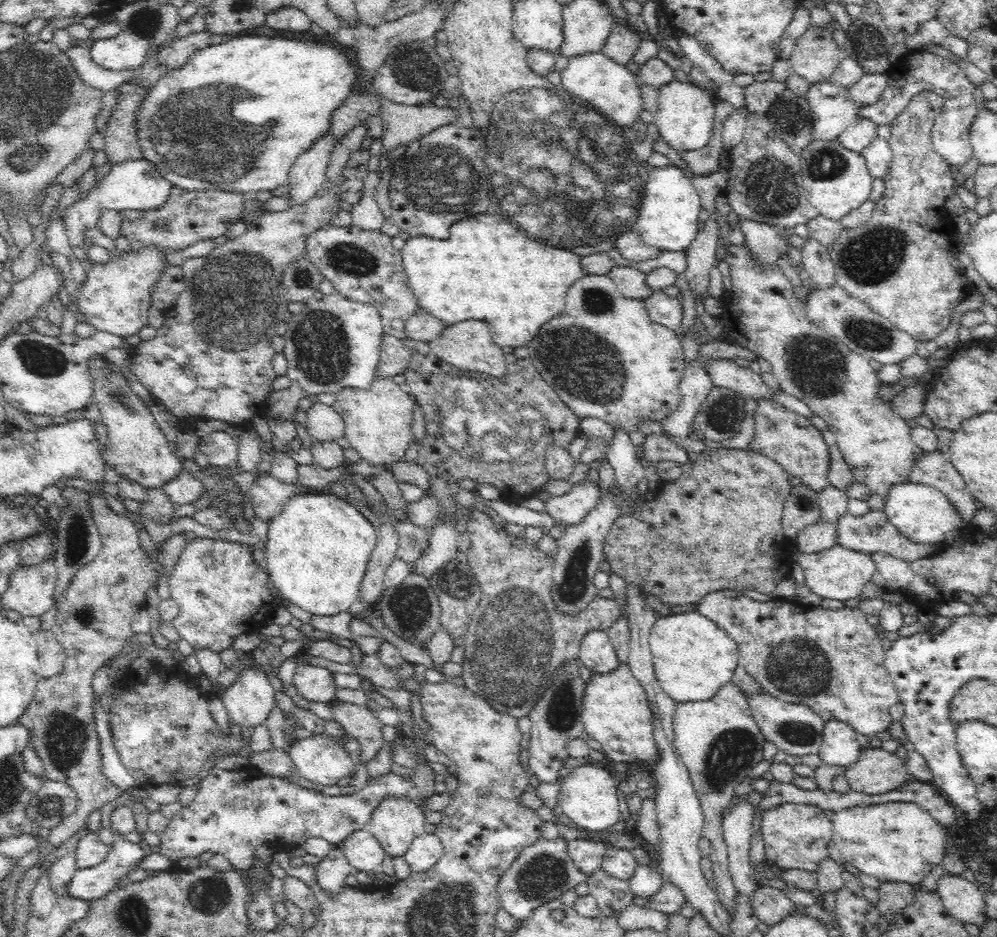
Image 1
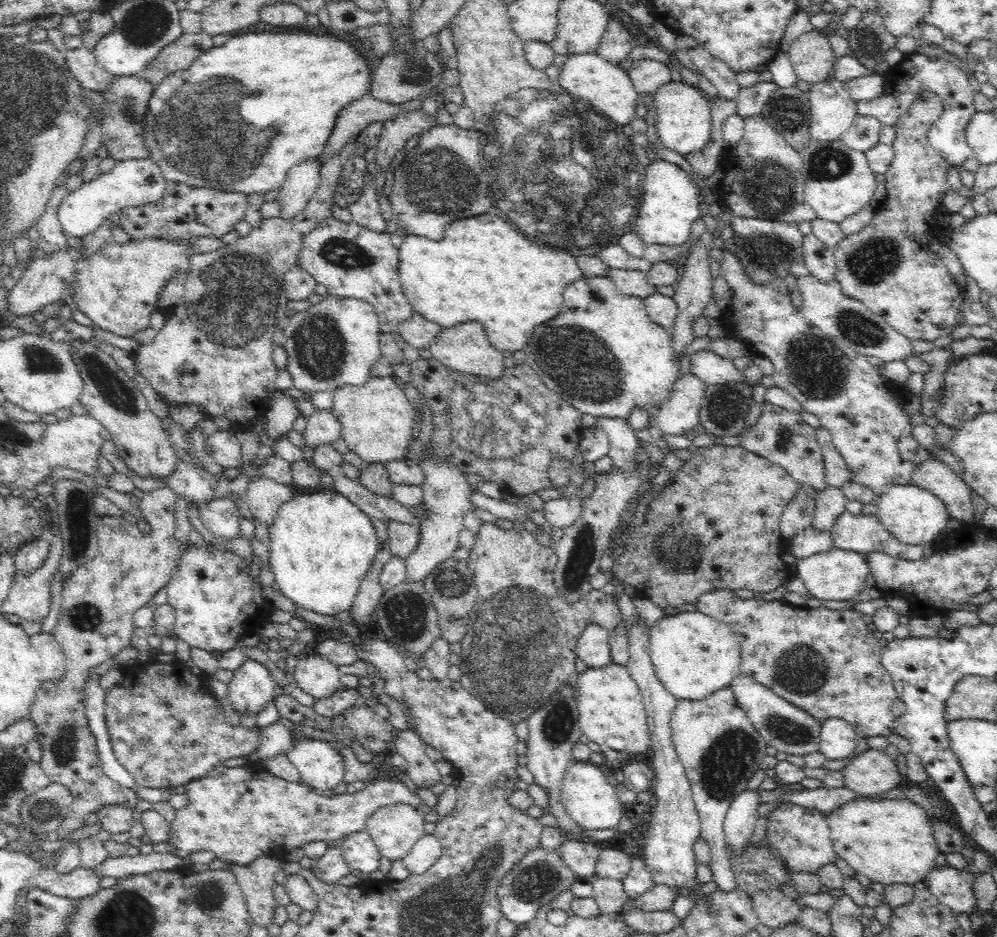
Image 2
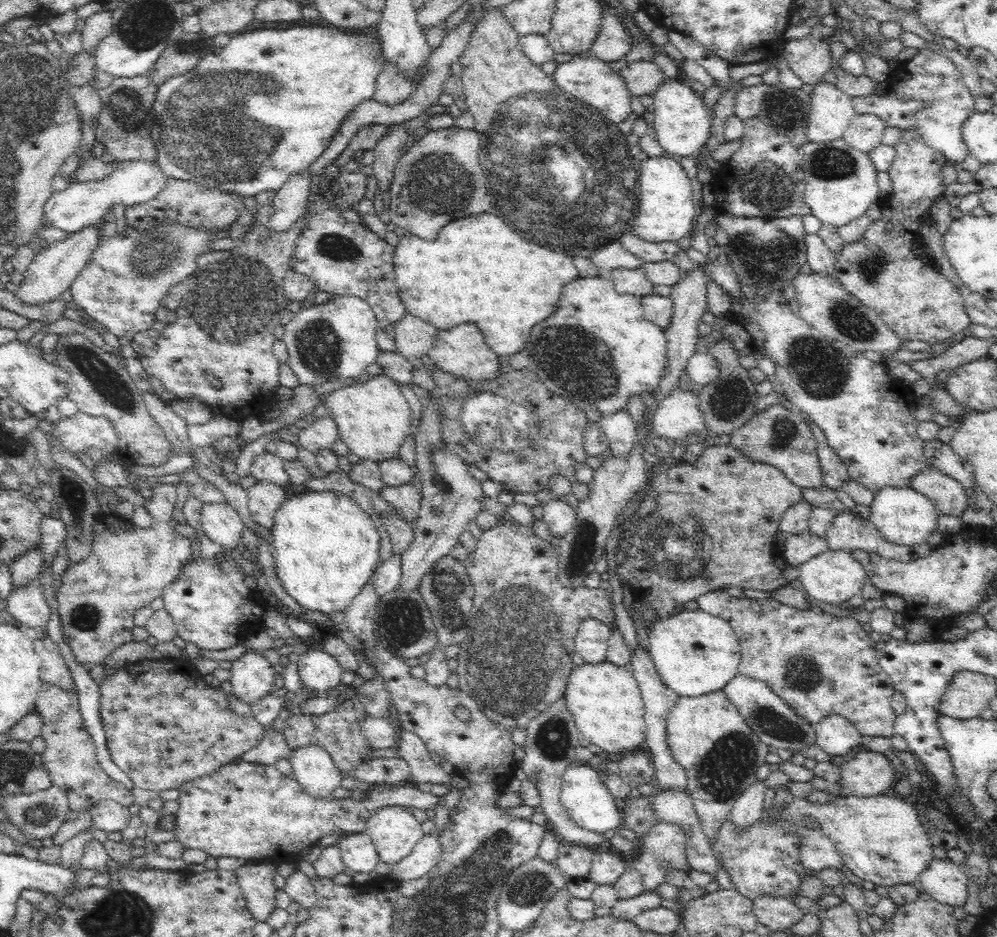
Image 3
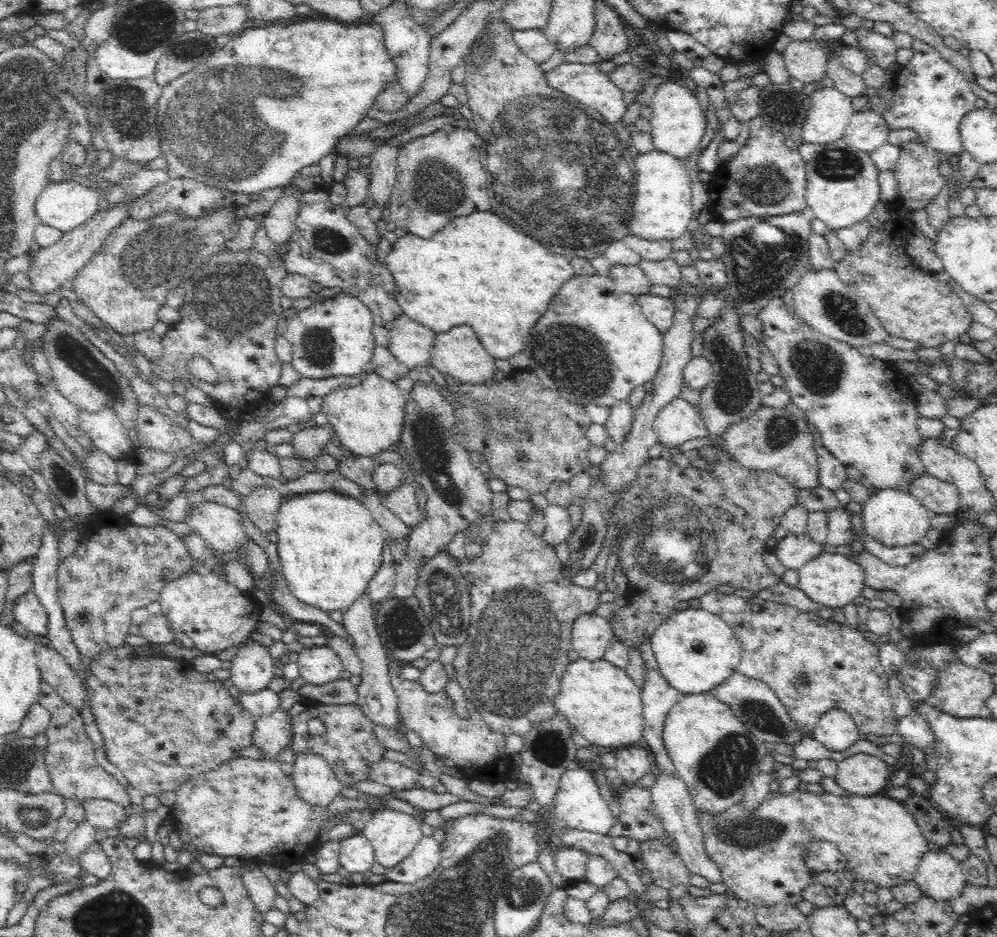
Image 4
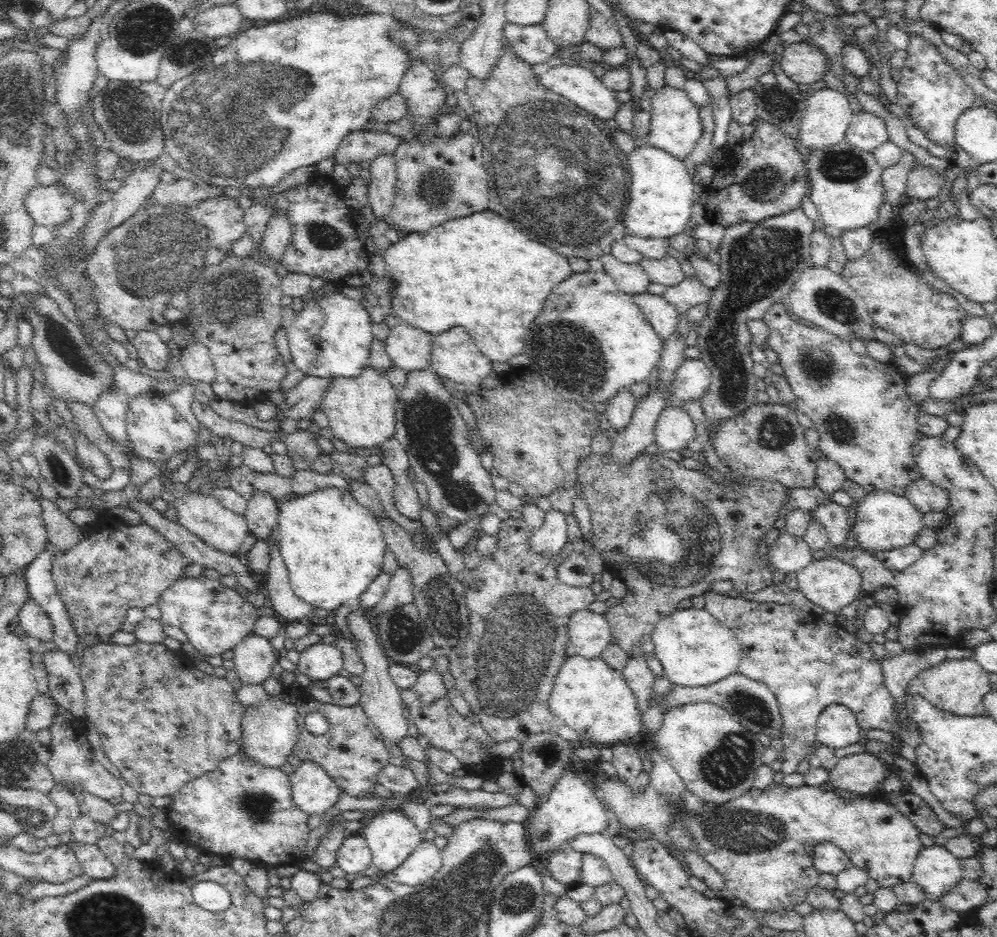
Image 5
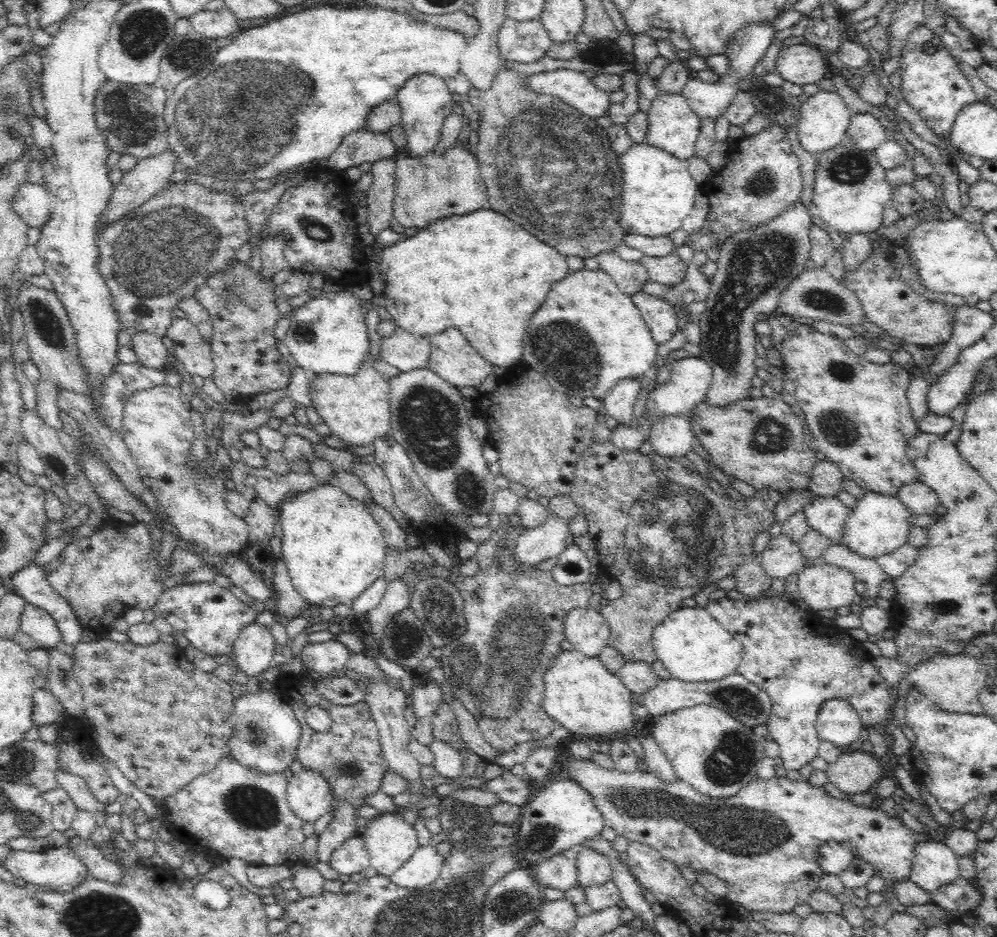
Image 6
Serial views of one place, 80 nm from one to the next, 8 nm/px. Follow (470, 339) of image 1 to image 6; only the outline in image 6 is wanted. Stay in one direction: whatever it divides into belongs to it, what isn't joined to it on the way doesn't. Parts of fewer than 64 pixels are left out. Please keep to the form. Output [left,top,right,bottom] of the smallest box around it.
[427,328,493,387]

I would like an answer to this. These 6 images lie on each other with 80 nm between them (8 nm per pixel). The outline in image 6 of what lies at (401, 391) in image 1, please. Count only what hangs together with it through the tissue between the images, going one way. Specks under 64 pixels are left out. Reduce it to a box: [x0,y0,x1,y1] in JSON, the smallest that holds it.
[308,361,390,446]

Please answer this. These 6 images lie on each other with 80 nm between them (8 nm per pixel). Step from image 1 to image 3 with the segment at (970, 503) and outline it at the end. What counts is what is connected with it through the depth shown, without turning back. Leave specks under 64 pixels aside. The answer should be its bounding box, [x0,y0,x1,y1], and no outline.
[911,466,967,516]

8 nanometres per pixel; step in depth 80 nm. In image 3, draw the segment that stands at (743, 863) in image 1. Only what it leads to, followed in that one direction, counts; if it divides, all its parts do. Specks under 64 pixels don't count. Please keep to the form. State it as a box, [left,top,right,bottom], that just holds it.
[726,779,767,828]

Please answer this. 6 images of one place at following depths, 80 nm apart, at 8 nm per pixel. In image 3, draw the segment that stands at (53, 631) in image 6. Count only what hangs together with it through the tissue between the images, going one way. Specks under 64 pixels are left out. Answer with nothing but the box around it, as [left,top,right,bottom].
[6,578,50,628]

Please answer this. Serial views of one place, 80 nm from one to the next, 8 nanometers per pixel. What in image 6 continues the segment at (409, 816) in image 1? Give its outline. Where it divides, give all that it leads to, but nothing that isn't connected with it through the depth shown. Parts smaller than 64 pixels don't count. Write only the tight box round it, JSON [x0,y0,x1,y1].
[360,813,419,876]

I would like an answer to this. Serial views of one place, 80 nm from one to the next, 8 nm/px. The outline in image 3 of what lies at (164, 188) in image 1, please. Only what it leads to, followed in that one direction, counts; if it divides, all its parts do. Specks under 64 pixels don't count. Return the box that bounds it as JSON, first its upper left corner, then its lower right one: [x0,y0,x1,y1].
[44,161,167,234]

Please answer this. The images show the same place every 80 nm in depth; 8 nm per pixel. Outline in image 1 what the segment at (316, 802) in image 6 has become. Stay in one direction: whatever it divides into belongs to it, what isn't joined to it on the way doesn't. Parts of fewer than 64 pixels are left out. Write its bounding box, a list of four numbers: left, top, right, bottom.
[287,736,355,787]

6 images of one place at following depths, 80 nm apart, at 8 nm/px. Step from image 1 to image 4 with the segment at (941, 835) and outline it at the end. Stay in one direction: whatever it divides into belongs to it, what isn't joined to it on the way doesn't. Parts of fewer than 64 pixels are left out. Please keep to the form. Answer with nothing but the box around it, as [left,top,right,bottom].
[694,789,929,908]

